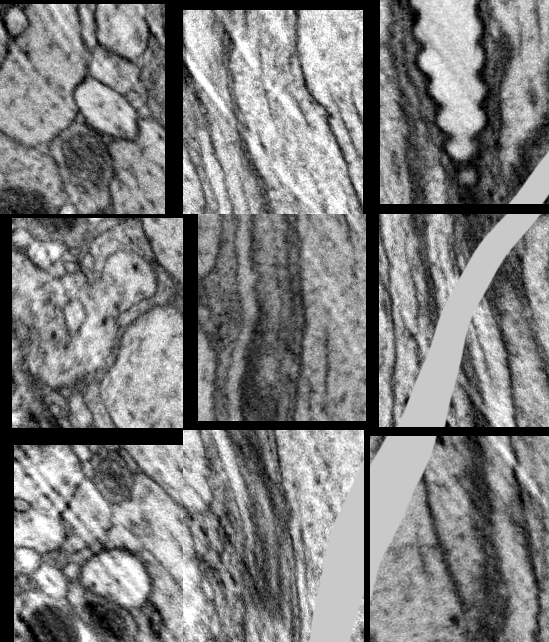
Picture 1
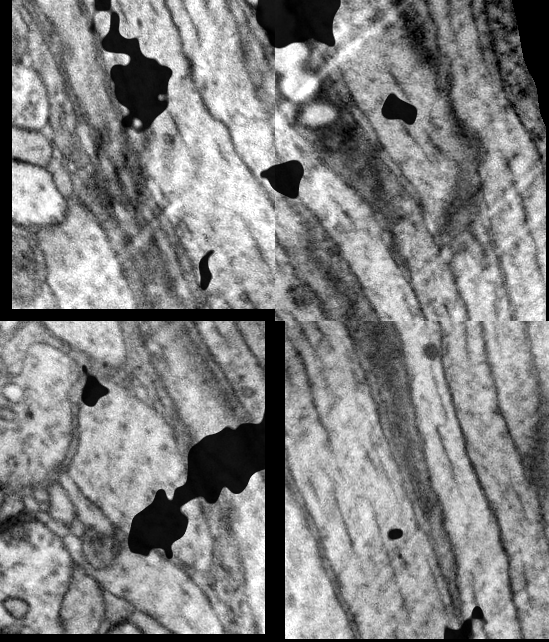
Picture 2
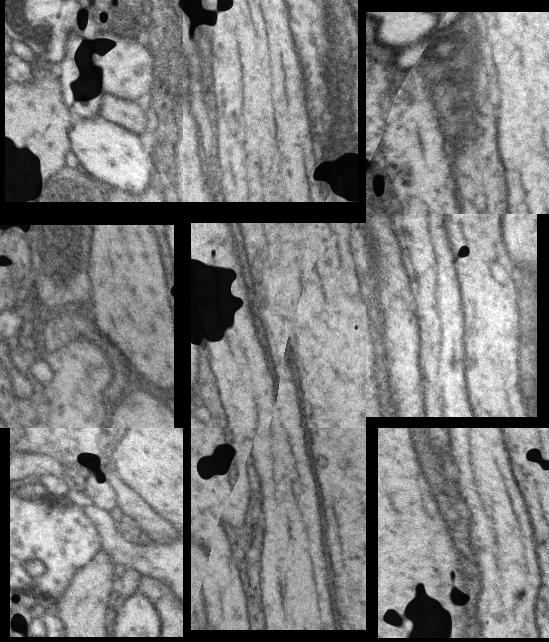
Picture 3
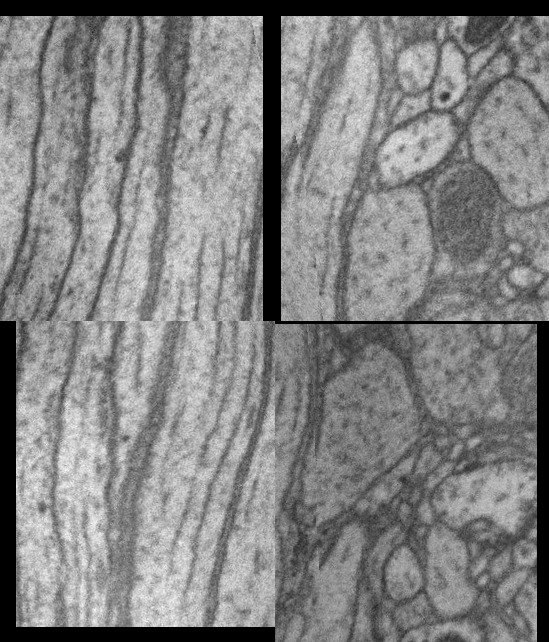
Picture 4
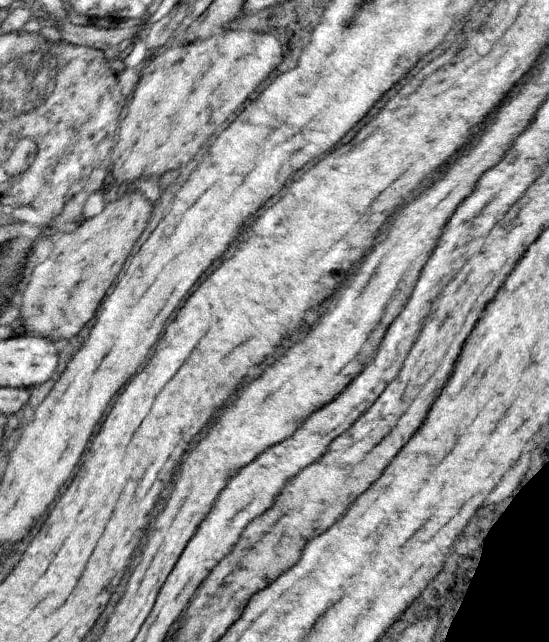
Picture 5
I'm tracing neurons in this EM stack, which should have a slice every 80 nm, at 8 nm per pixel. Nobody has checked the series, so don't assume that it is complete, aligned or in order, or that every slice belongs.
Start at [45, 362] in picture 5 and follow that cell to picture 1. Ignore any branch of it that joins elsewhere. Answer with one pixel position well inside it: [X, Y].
[104, 109]

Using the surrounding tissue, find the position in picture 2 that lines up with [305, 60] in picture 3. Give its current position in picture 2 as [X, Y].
[199, 52]

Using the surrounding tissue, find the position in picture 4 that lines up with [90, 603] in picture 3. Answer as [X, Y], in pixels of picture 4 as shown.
[437, 559]

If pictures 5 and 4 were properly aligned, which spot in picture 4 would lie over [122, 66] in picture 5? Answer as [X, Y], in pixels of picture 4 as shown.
[447, 434]

